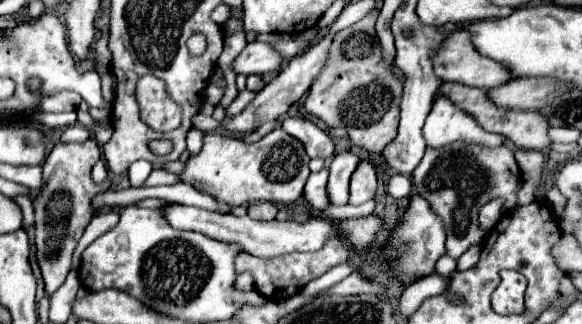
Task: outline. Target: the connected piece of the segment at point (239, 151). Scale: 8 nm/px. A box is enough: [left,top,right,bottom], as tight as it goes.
[181,128,309,206]

